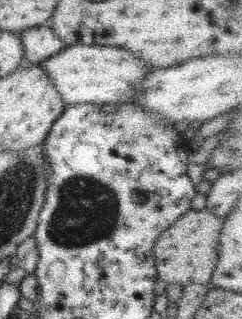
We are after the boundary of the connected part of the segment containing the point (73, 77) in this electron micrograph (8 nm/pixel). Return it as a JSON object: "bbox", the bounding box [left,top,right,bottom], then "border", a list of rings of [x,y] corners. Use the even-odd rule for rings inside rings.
{"bbox":[39,46,151,106],"border":[[[67,46],[59,53],[46,57],[39,62],[43,71],[49,76],[50,82],[61,96],[66,105],[76,106],[78,104],[110,105],[116,103],[130,102],[135,92],[140,88],[142,79],[151,73],[151,66],[146,66],[139,58],[129,51],[112,46]]]}

